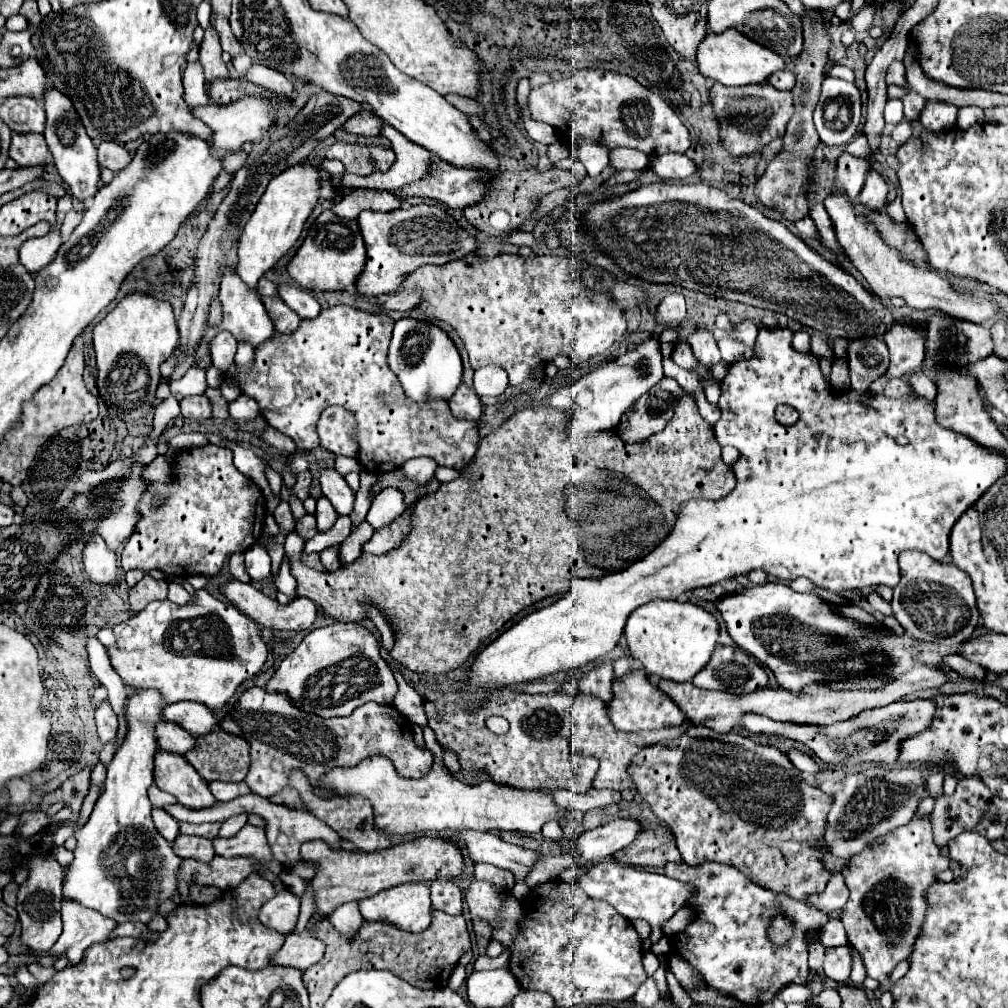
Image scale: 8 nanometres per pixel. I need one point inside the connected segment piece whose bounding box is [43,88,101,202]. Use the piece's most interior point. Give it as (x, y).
(73, 152)

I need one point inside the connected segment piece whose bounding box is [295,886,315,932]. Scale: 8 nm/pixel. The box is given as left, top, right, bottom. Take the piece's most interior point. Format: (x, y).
(307, 909)

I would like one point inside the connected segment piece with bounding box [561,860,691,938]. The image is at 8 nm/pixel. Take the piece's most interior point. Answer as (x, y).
(635, 893)

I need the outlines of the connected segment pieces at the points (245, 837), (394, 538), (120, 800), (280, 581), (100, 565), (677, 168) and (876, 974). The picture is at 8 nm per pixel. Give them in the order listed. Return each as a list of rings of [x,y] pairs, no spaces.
[[[245,824],[233,838],[227,838],[227,840],[215,838],[213,846],[215,846],[215,852],[225,858],[231,858],[231,856],[251,856],[257,860],[273,858],[265,840],[265,830],[251,824]]]
[[[411,512],[401,514],[399,518],[395,518],[389,526],[375,530],[373,538],[363,546],[363,552],[373,552],[373,554],[383,554],[389,548],[395,548],[397,544],[401,544],[401,538],[405,536],[405,532],[409,532],[409,516]]]
[[[129,688],[131,694],[127,696],[125,706],[125,720],[127,720],[127,736],[119,750],[115,752],[109,768],[105,790],[99,796],[87,824],[75,832],[77,848],[75,860],[69,864],[69,872],[63,882],[63,898],[71,898],[81,902],[87,908],[93,908],[105,916],[113,916],[119,922],[151,922],[157,914],[157,906],[163,900],[173,900],[179,894],[179,868],[181,858],[173,852],[173,846],[157,832],[151,820],[151,804],[147,798],[147,788],[153,784],[153,760],[159,752],[155,728],[163,720],[163,696],[157,690],[135,690]]]
[[[287,562],[281,564],[281,570],[279,570],[277,578],[275,578],[275,586],[277,586],[277,590],[279,590],[281,594],[287,594],[287,596],[291,596],[291,598],[297,596],[297,582],[295,582],[295,578],[293,578],[291,572],[289,572],[289,564],[287,564]]]
[[[101,536],[89,538],[83,550],[83,564],[89,580],[93,580],[95,584],[111,586],[117,582],[117,556],[105,546],[105,540]]]
[[[665,154],[657,156],[657,160],[651,160],[651,170],[661,180],[683,180],[693,176],[697,172],[697,166],[685,154]]]
[[[927,816],[913,818],[907,826],[895,828],[893,832],[879,836],[877,842],[873,842],[869,848],[865,848],[863,852],[859,852],[851,858],[849,868],[843,872],[845,884],[851,892],[851,896],[849,896],[849,902],[845,904],[841,922],[847,930],[849,944],[859,950],[859,954],[865,962],[867,976],[881,982],[891,974],[891,970],[901,960],[909,958],[911,946],[917,938],[919,924],[921,924],[921,920],[925,916],[925,908],[927,908],[925,900],[923,900],[923,892],[935,882],[935,872],[947,870],[947,868],[949,868],[949,858],[941,856],[939,848],[935,846],[933,836],[931,836],[931,824],[929,824]]]

